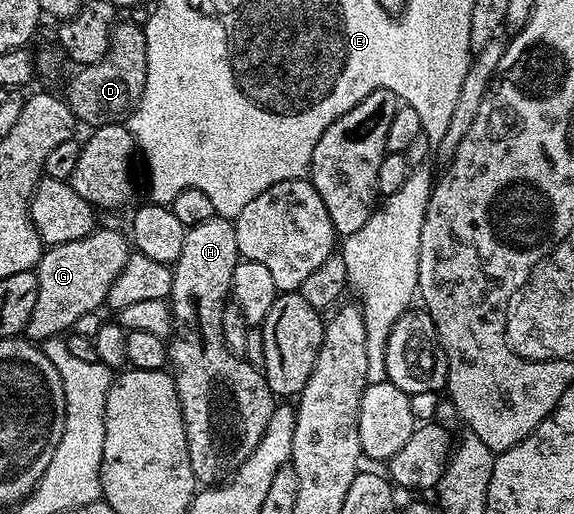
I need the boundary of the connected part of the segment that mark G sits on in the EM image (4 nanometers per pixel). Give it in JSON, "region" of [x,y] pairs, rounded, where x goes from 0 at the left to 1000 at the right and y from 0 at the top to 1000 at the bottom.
{"region":[[[166,442],[160,455],[132,463],[125,471],[85,477],[66,506],[68,568],[63,572],[63,603],[42,648],[44,660],[71,665],[127,640],[141,613],[166,607],[186,586],[195,549],[216,525],[230,496],[230,475],[218,449]]]}

